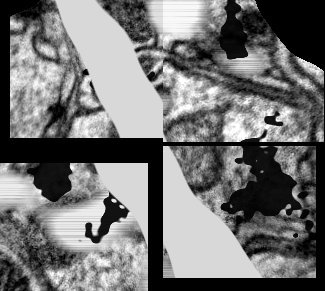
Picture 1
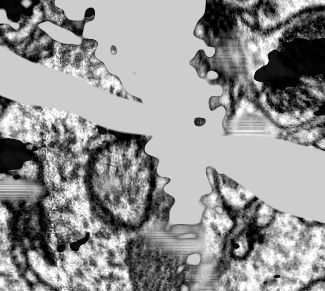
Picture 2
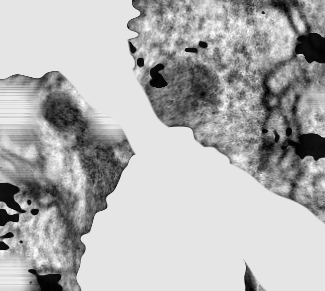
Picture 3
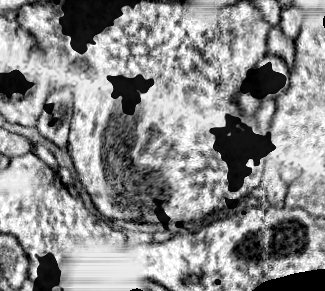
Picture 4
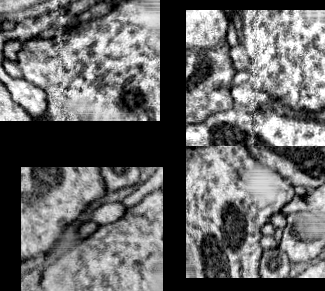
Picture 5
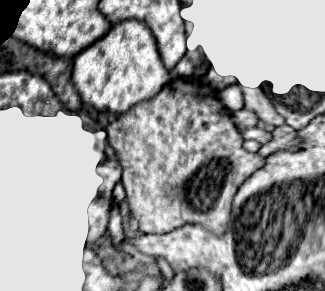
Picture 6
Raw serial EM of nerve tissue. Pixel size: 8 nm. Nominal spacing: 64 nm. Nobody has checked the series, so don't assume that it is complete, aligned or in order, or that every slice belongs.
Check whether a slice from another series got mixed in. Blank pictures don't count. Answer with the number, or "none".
6

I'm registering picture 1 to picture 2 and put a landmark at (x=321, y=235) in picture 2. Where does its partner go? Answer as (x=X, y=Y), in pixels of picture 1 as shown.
(x=24, y=50)

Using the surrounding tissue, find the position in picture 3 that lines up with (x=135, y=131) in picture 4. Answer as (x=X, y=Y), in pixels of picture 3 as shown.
(x=109, y=144)

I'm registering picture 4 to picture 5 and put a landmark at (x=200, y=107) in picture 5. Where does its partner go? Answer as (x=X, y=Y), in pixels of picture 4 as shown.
(x=315, y=196)

